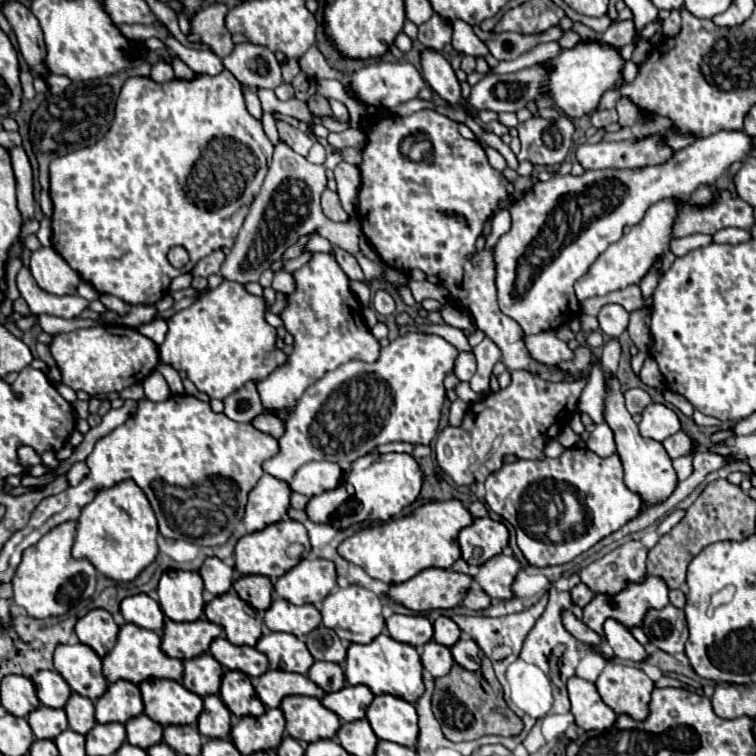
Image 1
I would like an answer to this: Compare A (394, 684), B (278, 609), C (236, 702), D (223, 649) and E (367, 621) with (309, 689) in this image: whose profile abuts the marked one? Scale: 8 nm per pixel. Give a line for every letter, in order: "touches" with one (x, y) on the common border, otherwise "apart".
A: apart
B: apart
C: touches (257, 696)
D: touches (260, 675)
E: apart

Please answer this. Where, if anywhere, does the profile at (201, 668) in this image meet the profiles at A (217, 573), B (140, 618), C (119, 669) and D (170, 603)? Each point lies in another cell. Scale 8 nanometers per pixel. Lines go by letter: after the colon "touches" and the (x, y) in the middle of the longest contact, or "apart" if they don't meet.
A: apart
B: apart
C: touches (183, 671)
D: apart

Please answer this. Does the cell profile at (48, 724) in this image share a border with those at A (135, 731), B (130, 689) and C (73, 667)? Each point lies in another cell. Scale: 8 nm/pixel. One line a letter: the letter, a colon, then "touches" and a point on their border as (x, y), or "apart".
A: apart
B: apart
C: apart

